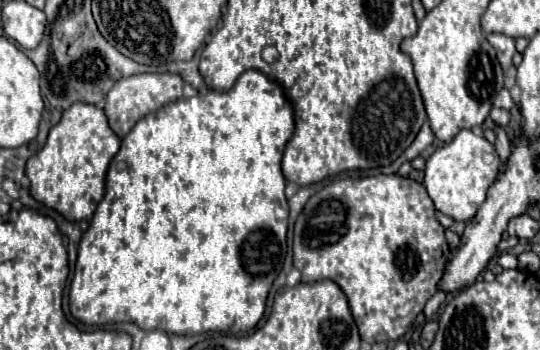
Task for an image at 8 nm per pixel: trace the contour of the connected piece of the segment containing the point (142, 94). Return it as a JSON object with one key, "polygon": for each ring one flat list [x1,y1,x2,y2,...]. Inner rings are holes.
{"polygon":[[144,73,144,75,132,75,132,77,120,79,108,91,106,103,104,103,104,113,106,113,110,129,122,139,124,135,128,135,132,125,136,125,136,121,140,121,140,117,146,117,148,113,160,109,160,105,166,105,168,101,180,99,182,89,184,89,182,77,170,75,170,73]]}

